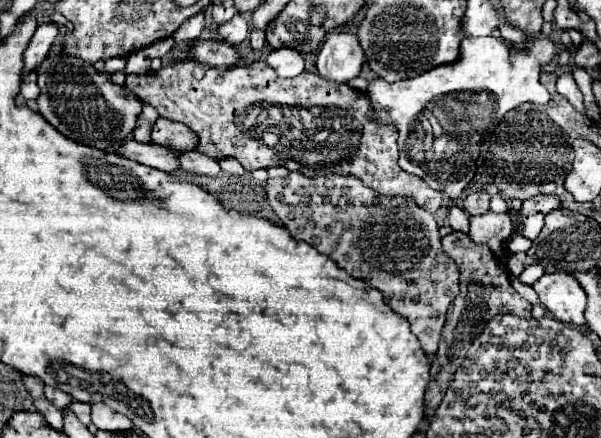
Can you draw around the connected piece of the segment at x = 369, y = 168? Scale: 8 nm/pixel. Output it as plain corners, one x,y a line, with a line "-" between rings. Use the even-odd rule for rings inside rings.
175,60
157,72
129,74
125,86
135,92
141,102
155,106
163,118
171,118
189,126
199,138
197,152
203,152
215,160
233,156
249,172
269,166
287,166
291,172
301,172
309,178
325,174
351,174
361,178
365,186
373,188
377,194
413,196
417,204
429,212
435,212
443,202
441,192
429,188
421,178
399,168
397,130
393,126
371,122
367,118
371,112
367,96
359,90
349,88
347,84
337,86
337,82
329,82
313,72
301,72
295,78
281,78
265,62
219,70
199,64
197,60

